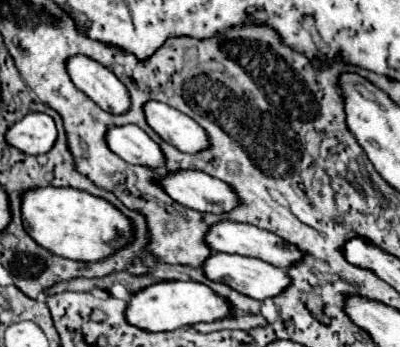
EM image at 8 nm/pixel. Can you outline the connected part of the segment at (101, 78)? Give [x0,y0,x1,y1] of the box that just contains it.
[68,55,130,113]

